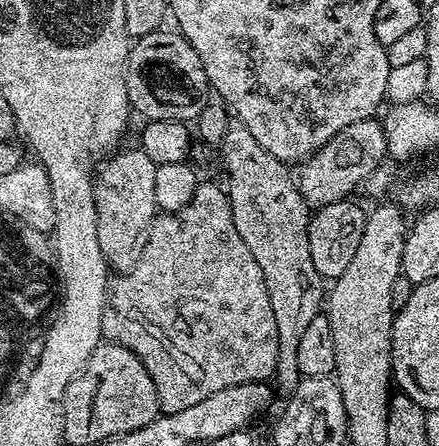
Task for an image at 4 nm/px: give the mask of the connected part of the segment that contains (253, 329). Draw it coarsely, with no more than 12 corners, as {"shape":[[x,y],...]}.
{"shape":[[224,186],[158,214],[116,280],[127,321],[203,371],[274,378],[275,313]]}

